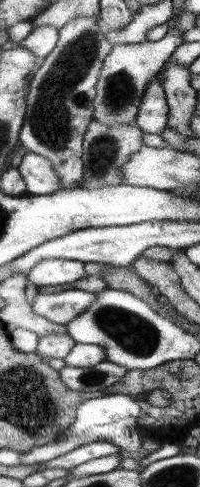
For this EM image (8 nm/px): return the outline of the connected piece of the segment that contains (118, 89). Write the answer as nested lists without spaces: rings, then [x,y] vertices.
[[[174,16],[170,21],[170,26],[166,36],[161,40],[148,44],[147,42],[133,44],[115,45],[111,53],[104,59],[103,69],[99,74],[99,80],[95,84],[95,100],[93,100],[93,117],[106,126],[114,124],[133,124],[143,93],[157,76],[163,70],[166,62],[177,51],[177,46],[183,45],[183,30],[177,30],[175,22],[178,16]]]

